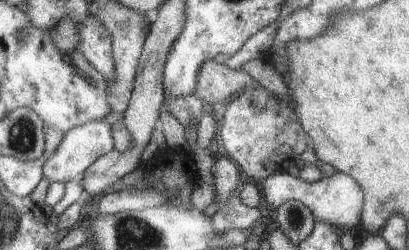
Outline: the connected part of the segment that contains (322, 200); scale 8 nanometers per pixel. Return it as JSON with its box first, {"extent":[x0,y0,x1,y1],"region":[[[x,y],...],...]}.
{"extent":[259,171,364,234],"region":[[[336,171],[333,176],[322,178],[315,183],[301,180],[291,176],[289,172],[277,172],[276,175],[268,177],[259,184],[263,199],[269,206],[280,208],[289,200],[297,200],[305,204],[313,214],[314,221],[325,222],[325,224],[336,225],[344,232],[351,231],[358,234],[361,220],[361,212],[364,204],[364,196],[355,178],[347,173]]]}

